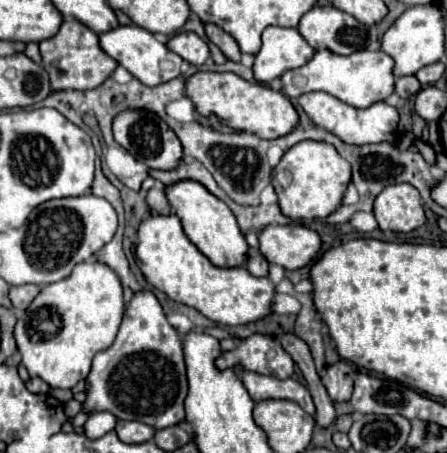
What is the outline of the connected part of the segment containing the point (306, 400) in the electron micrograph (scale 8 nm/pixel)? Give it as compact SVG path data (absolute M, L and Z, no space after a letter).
M238 371L240 379L246 387L246 391L250 393L250 397L258 403L265 399L288 399L298 403L308 415L314 415L314 401L308 393L308 389L294 381L294 379L276 379L276 377L266 377L266 375L258 375L258 373L250 373L250 371Z

